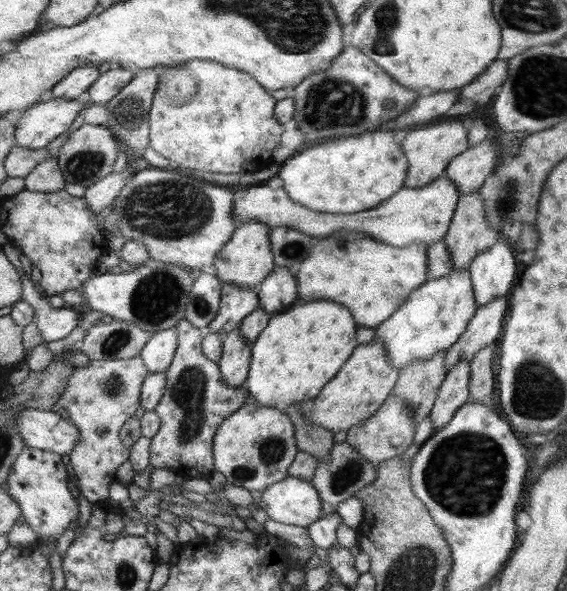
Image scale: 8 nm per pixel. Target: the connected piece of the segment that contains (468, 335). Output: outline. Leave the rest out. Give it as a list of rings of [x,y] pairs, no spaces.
[[[508,295],[499,296],[488,304],[483,304],[476,309],[475,315],[469,320],[466,330],[460,338],[447,350],[445,370],[450,370],[461,358],[471,361],[471,358],[484,346],[490,346],[498,340],[503,330],[503,322],[508,308]]]

